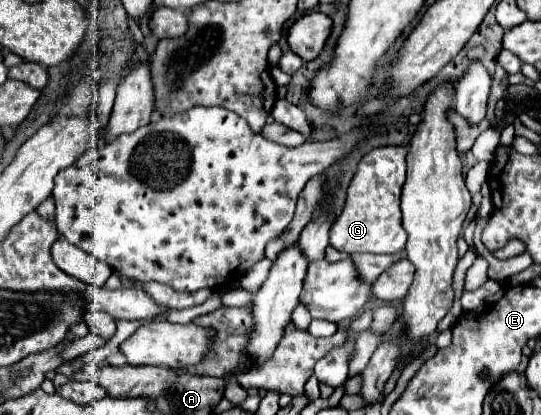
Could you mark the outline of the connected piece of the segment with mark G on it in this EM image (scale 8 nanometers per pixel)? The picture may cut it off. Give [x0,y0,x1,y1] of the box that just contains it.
[329,146,407,254]

